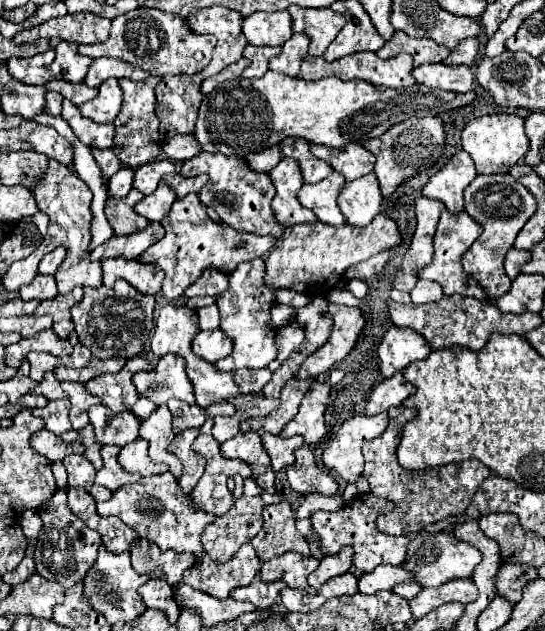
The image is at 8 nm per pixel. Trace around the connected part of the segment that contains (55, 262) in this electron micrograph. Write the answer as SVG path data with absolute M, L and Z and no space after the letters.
M60 246L60 248L52 250L50 254L46 254L46 256L42 258L38 272L40 272L40 274L56 274L56 270L58 270L60 264L64 262L64 258L66 258L66 248Z

